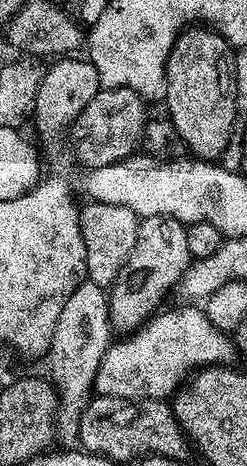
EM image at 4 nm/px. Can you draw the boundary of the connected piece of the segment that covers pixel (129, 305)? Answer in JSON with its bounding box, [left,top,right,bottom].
[108,216,192,332]

